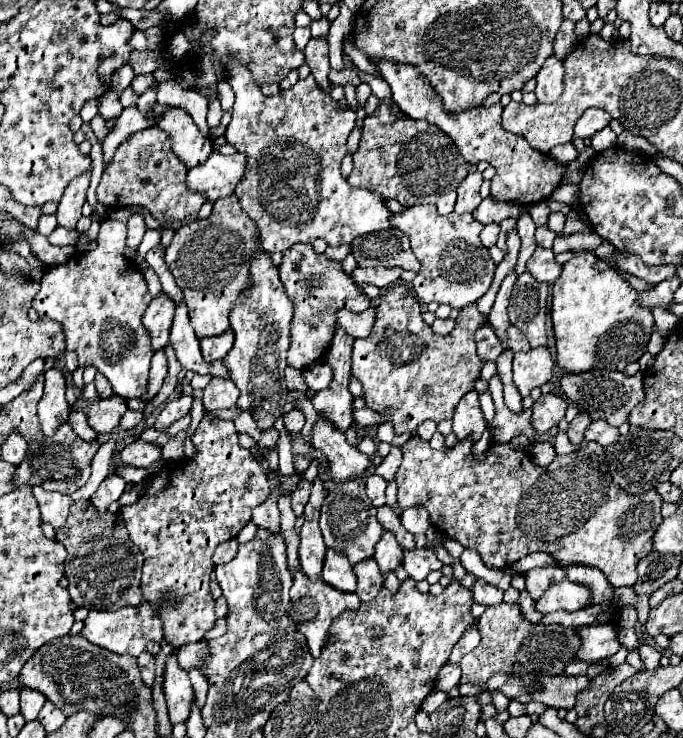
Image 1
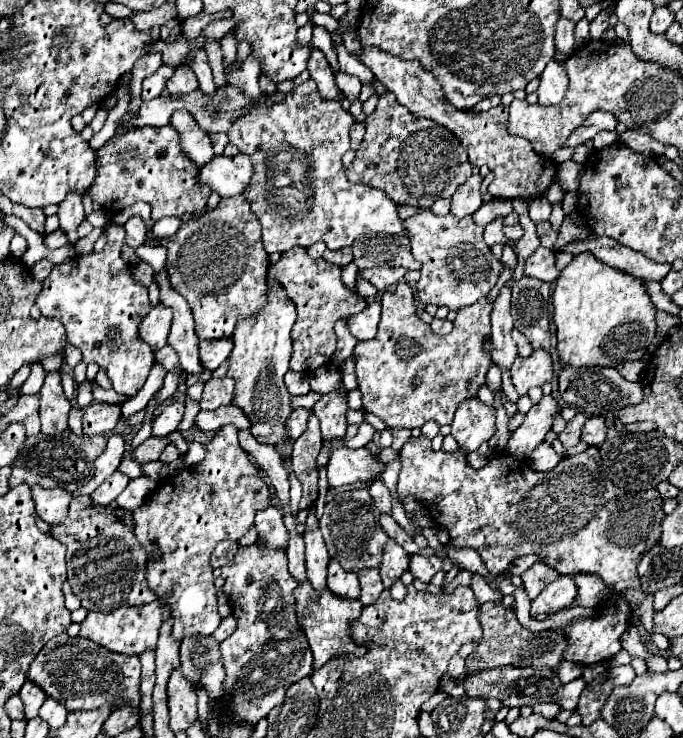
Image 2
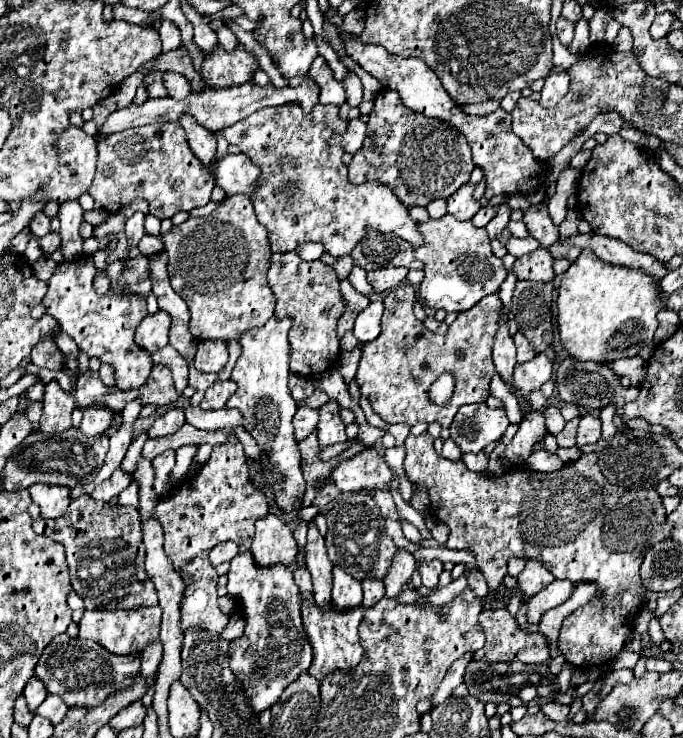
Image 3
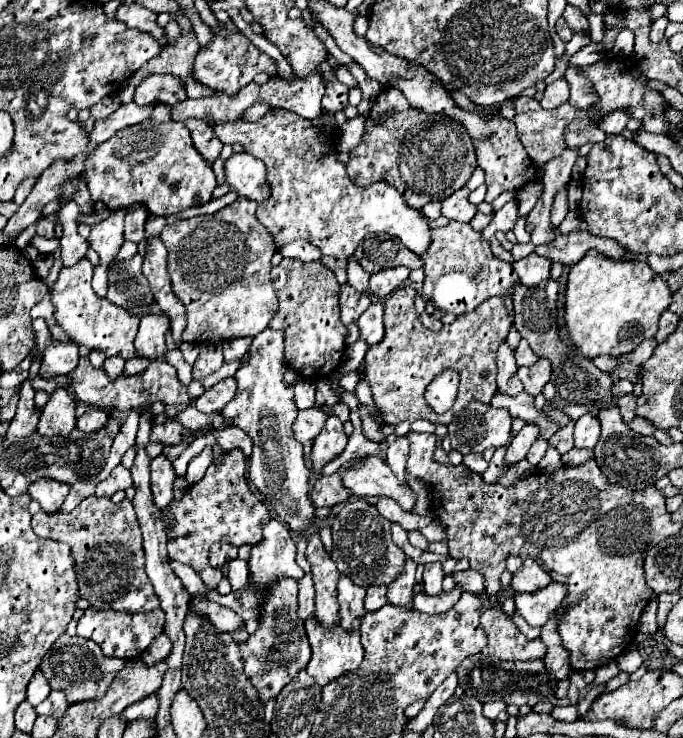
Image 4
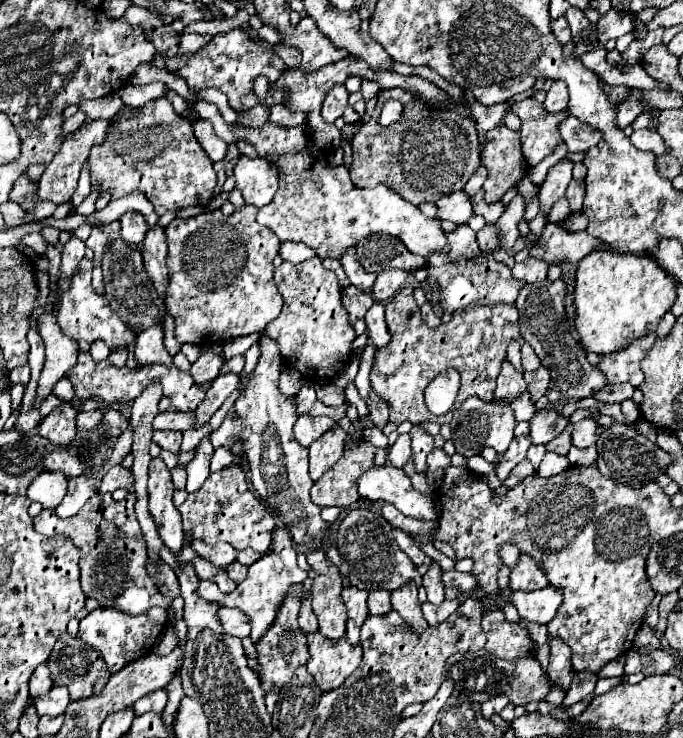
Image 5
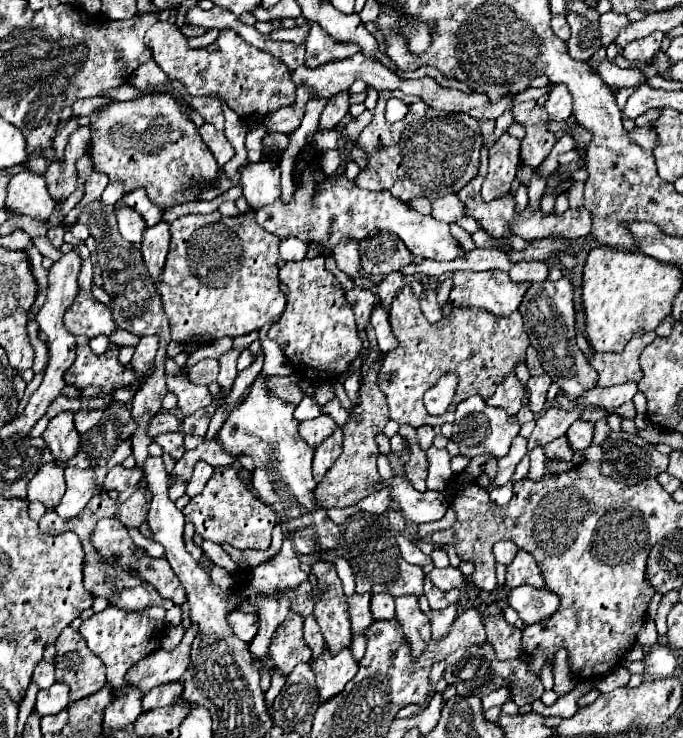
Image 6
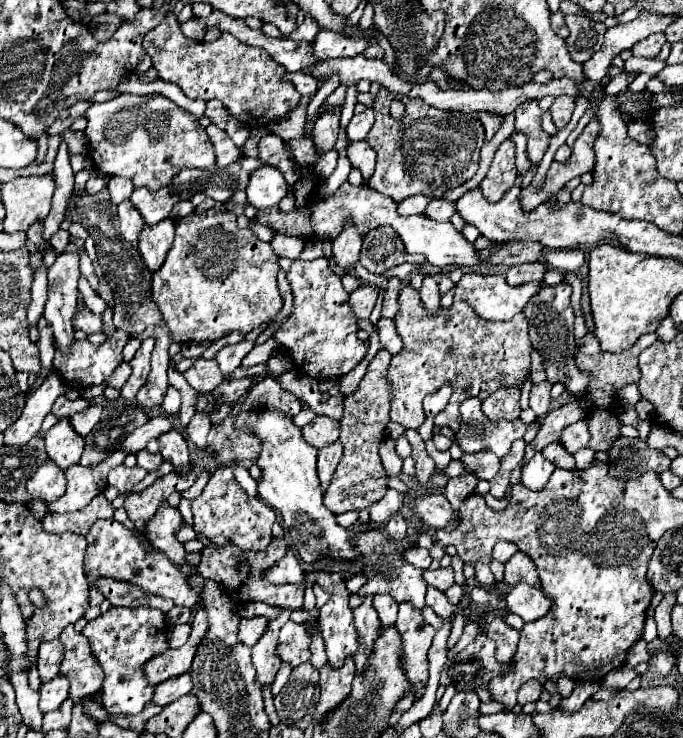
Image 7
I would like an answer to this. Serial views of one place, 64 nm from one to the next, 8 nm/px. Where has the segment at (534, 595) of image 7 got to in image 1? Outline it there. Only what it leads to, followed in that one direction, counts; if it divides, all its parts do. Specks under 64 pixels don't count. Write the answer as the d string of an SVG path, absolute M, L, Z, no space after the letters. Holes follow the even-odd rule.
M562 580L560 584L554 584L544 592L544 596L536 602L536 610L542 614L550 614L556 610L576 612L588 608L590 604L592 604L592 590L588 586Z

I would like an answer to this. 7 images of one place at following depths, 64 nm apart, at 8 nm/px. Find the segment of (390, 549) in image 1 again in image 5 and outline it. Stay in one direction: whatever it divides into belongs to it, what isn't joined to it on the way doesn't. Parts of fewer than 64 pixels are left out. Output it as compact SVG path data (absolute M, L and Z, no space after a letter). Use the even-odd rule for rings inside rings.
M400 586L400 590L390 592L392 598L392 608L414 628L414 630L424 630L426 620L420 610L418 602L418 592L416 586Z

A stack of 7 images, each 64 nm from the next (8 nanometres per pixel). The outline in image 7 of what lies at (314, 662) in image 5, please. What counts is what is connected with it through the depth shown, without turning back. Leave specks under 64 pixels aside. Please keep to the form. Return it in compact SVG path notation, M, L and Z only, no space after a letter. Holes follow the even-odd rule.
M344 658L344 664L340 668L332 668L328 662L320 668L320 702L314 720L320 720L328 710L336 708L350 694L354 674L356 668L352 658Z

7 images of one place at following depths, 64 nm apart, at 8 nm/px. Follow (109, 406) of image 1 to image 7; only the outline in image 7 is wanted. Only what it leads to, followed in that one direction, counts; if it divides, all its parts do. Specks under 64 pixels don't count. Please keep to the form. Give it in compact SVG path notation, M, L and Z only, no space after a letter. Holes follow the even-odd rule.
M90 406L90 408L78 412L78 414L74 414L74 416L70 418L72 428L74 428L80 436L86 436L86 434L96 426L96 422L100 420L100 414L102 414L102 408L100 408L100 406Z

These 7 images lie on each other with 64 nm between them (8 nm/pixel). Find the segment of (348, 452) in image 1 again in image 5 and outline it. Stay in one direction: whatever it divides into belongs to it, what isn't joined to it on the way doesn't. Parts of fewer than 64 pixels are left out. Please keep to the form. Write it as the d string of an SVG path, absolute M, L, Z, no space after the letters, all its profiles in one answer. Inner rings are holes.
M372 466L372 470L366 470L358 480L358 494L368 500L386 500L392 502L402 514L422 520L438 518L438 502L430 494L420 494L412 488L410 478L390 466Z

